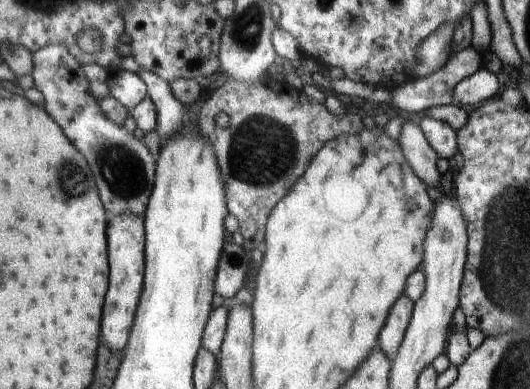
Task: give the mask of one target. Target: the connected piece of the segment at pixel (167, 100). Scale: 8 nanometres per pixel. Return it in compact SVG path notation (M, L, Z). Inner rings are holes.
M141 67L137 72L148 88L148 97L153 101L157 111L159 136L163 143L175 133L181 131L186 118L185 105L173 94L168 82L159 78L154 72Z

